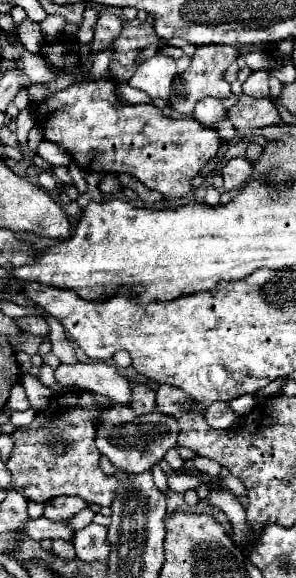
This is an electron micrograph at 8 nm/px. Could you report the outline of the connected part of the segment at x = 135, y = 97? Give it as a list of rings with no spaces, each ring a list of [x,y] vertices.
[[[125,81],[117,83],[117,95],[119,101],[125,105],[137,105],[137,103],[151,103],[151,99],[143,93],[143,91],[135,91],[133,87],[129,87]]]

